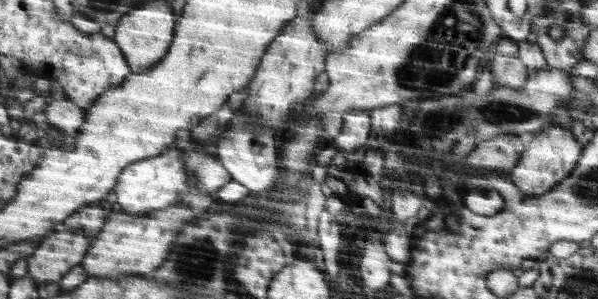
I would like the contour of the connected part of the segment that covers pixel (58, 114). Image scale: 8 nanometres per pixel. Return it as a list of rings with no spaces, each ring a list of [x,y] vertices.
[[[66,98],[62,101],[47,101],[45,115],[51,125],[72,137],[77,136],[86,123],[88,112],[81,105]]]

